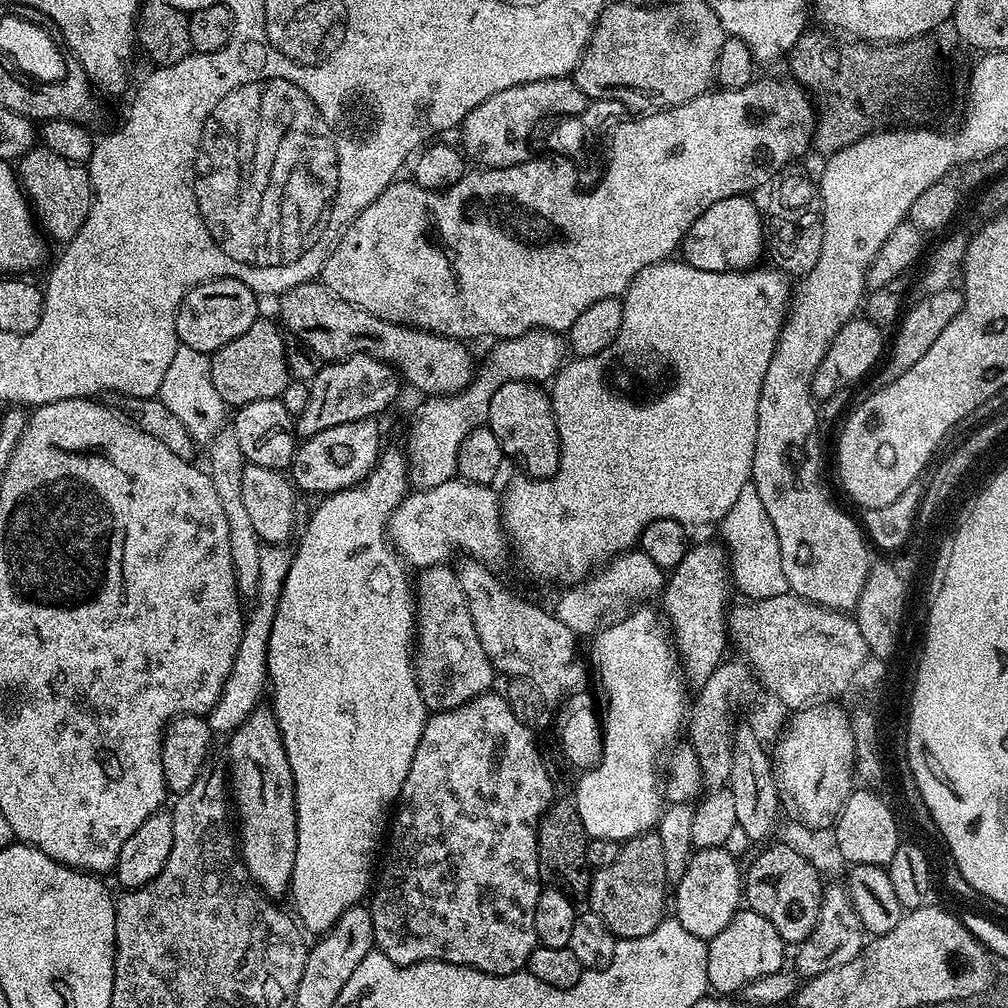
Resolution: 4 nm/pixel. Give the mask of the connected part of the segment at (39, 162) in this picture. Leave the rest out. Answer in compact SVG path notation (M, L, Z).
M34 146L18 161L18 179L21 188L24 189L24 195L28 197L29 205L34 209L34 216L39 227L49 237L52 235L54 239L60 240L59 242L67 242L74 238L74 234L78 234L78 230L82 230L92 205L93 177L85 165L70 162L70 158L62 158L49 148Z

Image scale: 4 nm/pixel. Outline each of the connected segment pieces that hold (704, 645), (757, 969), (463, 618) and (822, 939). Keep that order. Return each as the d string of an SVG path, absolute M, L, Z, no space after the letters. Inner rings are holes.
M713 540L693 543L682 562L671 569L662 591L663 615L674 633L676 651L687 683L696 690L707 682L710 674L714 674L714 670L725 659L724 647L730 644L728 595L733 595L734 585L729 572L728 553L723 543Z
M751 910L737 912L722 934L707 941L709 989L716 994L736 994L765 974L781 971L786 964L783 958L784 944L778 930L774 930L772 923L762 918L762 914Z
M436 564L433 568L423 569L415 577L414 595L414 663L424 707L429 713L461 708L475 696L482 696L489 691L493 687L494 677L490 658L486 658L478 630L474 630L474 618L470 618L470 606L466 602L466 594L462 594L462 582L458 582L455 571L448 564Z
M843 883L823 885L820 893L820 913L816 919L814 930L800 941L801 949L794 961L794 968L801 977L807 978L823 974L826 970L834 970L834 966L843 966L864 949L866 933L864 923L852 905L852 899Z

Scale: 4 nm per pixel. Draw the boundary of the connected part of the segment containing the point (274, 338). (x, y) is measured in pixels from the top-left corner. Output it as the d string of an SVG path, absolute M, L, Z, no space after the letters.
M257 318L246 334L238 334L234 342L226 342L226 346L211 353L214 390L218 390L225 405L239 406L259 400L275 400L283 397L284 387L290 383L284 349L285 333L275 319L264 319Z

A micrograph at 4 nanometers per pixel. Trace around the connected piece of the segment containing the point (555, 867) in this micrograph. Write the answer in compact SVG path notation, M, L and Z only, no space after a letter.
M553 799L552 805L540 819L538 834L538 862L540 875L551 887L559 888L573 898L583 897L592 884L593 869L588 866L586 846L589 835L578 818L575 799Z

